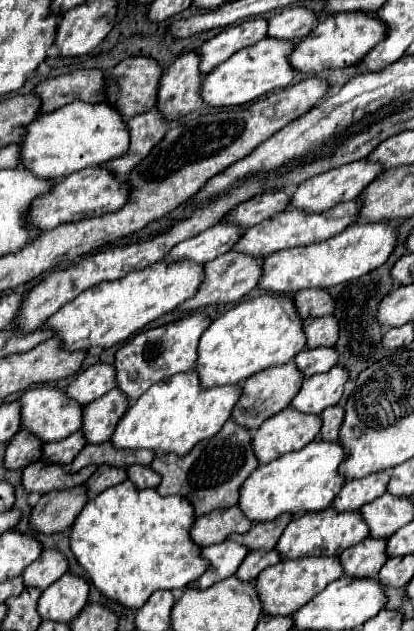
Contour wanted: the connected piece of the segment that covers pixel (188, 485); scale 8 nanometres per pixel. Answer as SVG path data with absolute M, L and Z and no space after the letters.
M229 419L217 435L197 443L195 451L189 451L183 457L157 455L151 463L151 469L163 477L157 491L161 495L187 497L193 503L197 517L207 515L219 507L233 507L239 501L239 487L259 467L251 439L251 431Z

